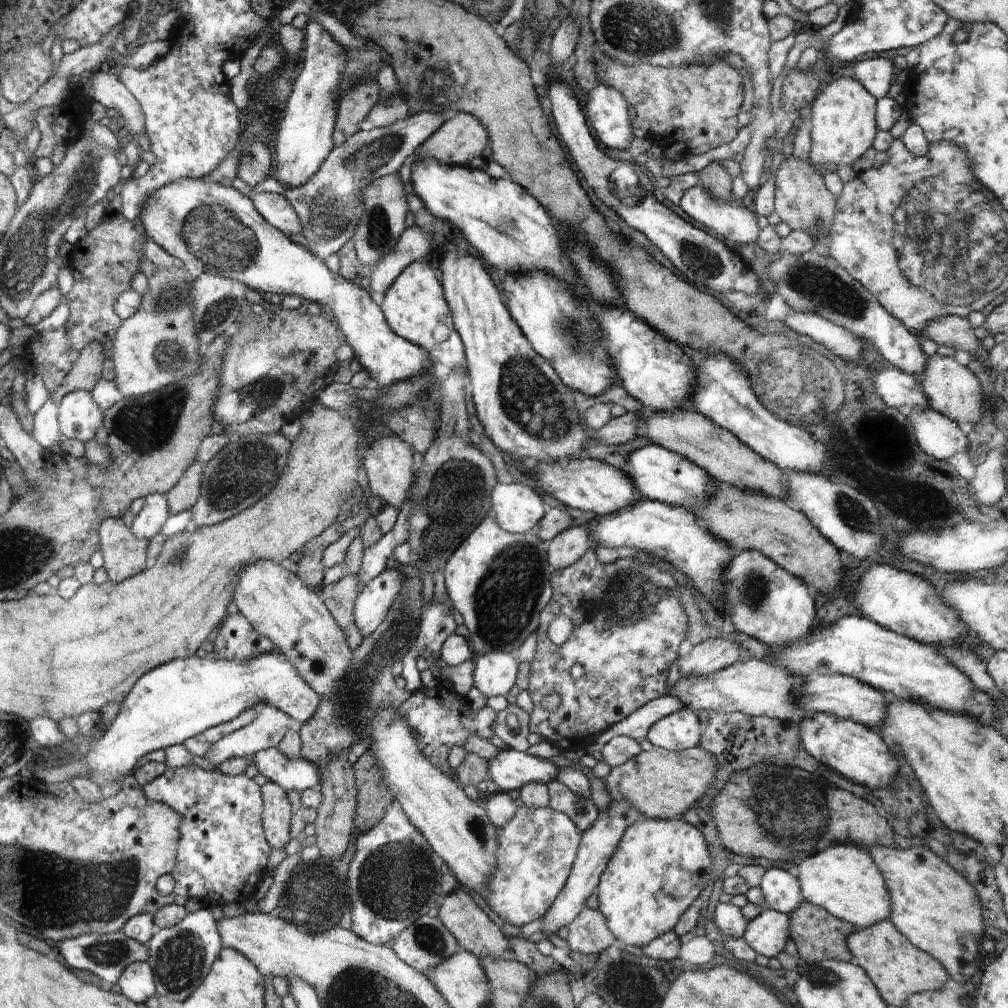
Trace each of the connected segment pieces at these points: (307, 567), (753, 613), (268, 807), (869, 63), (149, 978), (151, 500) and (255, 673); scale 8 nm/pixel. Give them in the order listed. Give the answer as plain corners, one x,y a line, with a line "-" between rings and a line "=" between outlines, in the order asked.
332,524
322,535
315,536
307,547
302,548
302,558
297,562
297,575
305,585
317,588
323,586
323,574
326,570
322,564
323,550
342,535
342,528
338,524
=
737,552
732,562
725,568
725,572
727,575
723,581
727,589
725,596
727,606
722,614
724,618
728,618
733,622
736,633
746,633
769,647
785,647
786,645
796,645
808,639
815,630
817,622
821,622
816,617
814,594
805,582
778,566
761,552
=
268,781
261,786
264,797
263,821
268,844
280,852
290,840
290,802
279,784
=
884,57
858,59
850,74
875,98
888,96
897,70
890,59
=
147,961
130,964
119,976
118,986
131,1001
145,1003
156,992
155,973
=
152,493
144,500
144,505
135,518
130,528
135,536
140,539
151,539
160,532
160,528
171,516
167,501
160,493
=
276,650
247,661
191,656
174,659
148,671
138,680
123,700
114,722
99,737
91,740
91,749
84,757
98,785
124,780
136,768
138,760
153,750
166,750
173,744
183,744
193,736
202,735
210,727
230,722
256,705
272,705
284,714
304,724
318,710
320,695
300,676
288,657

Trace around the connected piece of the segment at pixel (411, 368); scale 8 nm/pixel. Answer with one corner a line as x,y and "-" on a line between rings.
184,177
152,191
147,196
147,202
143,204
140,216
148,238
176,260
184,263
193,277
202,275
203,272
222,275
240,281
266,296
298,295
308,302
313,300
320,306
327,307
345,344
348,344
355,354
355,366
368,371
373,384
380,389
392,387
403,380
423,378
424,375
435,377
430,357
420,345
404,340
404,337
398,336
391,329
383,309
375,303
370,293
359,283
348,280
339,272
332,272
328,264
315,257
308,248
294,243
280,229
274,228
259,213
251,196
246,196
228,185
220,186
217,182
207,182
205,178

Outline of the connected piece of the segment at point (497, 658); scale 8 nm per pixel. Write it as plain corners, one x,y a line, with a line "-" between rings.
492,651
476,656
473,674
474,686
487,698
496,694
508,694
516,682
518,664
511,652

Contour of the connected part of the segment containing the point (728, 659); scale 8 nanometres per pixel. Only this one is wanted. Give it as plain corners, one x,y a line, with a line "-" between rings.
735,637
706,639
694,645
692,651
678,661
682,677
706,676
740,660

